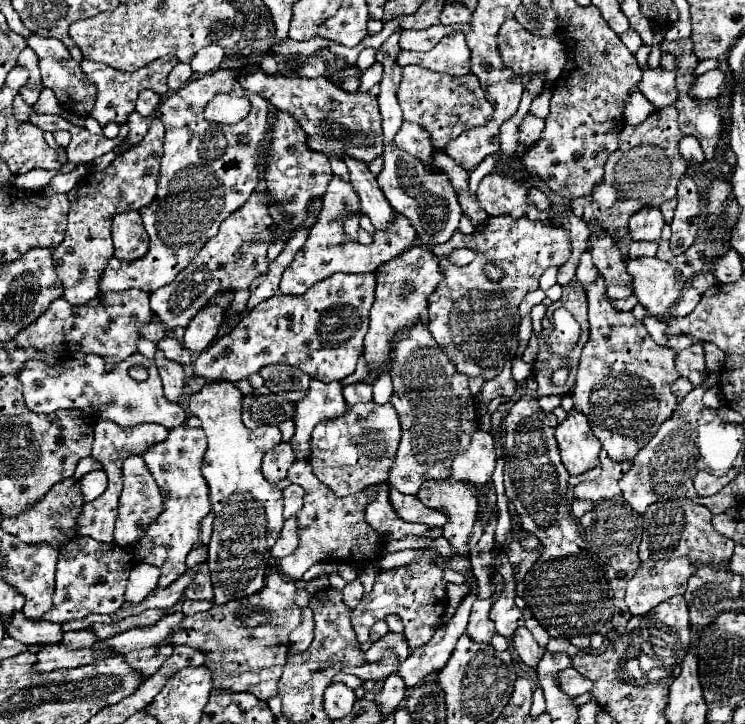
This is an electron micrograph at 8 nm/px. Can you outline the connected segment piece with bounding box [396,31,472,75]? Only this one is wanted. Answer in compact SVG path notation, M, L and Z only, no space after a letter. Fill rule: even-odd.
M462 31L448 33L434 49L426 53L414 51L400 51L396 63L400 67L406 65L420 65L430 71L440 71L448 75L466 75L470 73L470 49L466 45Z

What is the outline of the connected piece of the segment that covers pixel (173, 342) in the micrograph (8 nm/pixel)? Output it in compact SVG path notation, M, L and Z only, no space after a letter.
M166 337L158 343L158 347L164 351L164 355L172 361L178 361L180 365L190 365L192 363L192 353L174 337Z

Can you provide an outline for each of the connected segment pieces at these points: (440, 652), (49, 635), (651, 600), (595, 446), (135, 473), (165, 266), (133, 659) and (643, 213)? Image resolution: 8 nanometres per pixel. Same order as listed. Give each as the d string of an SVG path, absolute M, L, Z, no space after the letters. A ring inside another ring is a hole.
M476 587L470 591L470 595L462 599L462 603L456 609L456 615L436 631L434 639L426 643L422 651L416 651L416 655L410 655L406 661L396 665L396 673L404 679L406 689L416 687L426 675L446 667L458 639L466 631L466 623L474 599L476 599Z
M22 611L2 619L2 623L6 633L24 645L52 645L62 641L60 625L54 625L44 619L32 621Z
M678 557L670 561L644 561L634 577L628 581L626 587L626 605L630 607L632 615L646 615L650 609L660 605L662 601L674 597L674 595L684 595L686 593L686 583L694 575L696 565L688 557Z
M568 411L568 417L556 427L556 441L562 463L570 475L586 473L600 463L598 457L602 445L594 437L588 419L580 411Z
M138 455L138 457L128 457L124 461L124 491L120 495L120 505L118 505L118 519L116 519L116 529L114 529L114 541L120 545L120 547L126 547L130 543L136 543L146 527L162 513L162 495L160 495L160 489L156 485L156 481L152 479L144 459Z
M218 69L190 81L176 93L168 95L158 107L156 117L166 123L158 195L152 205L140 211L146 233L150 235L150 249L146 257L134 263L110 259L102 273L102 293L126 291L132 287L152 293L172 283L176 275L190 265L204 243L218 233L220 223L238 211L254 193L260 181L258 157L262 153L264 137L268 135L269 101L242 89L238 75L240 69ZM225 93L248 97L252 109L244 121L218 127L218 123L204 119L204 107L217 94Z
M156 645L156 647L148 647L148 649L140 649L140 651L132 651L128 655L124 655L126 663L142 675L142 679L154 675L160 665L164 663L164 659L170 657L170 651L172 647L162 647L162 645Z
M642 207L630 217L628 231L634 241L660 241L664 219L658 207Z

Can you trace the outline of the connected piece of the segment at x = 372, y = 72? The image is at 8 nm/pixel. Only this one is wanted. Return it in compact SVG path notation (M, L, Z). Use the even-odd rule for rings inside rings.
M374 63L370 69L364 71L362 81L360 81L360 89L358 89L358 91L368 91L372 85L380 83L380 79L382 79L382 65Z

